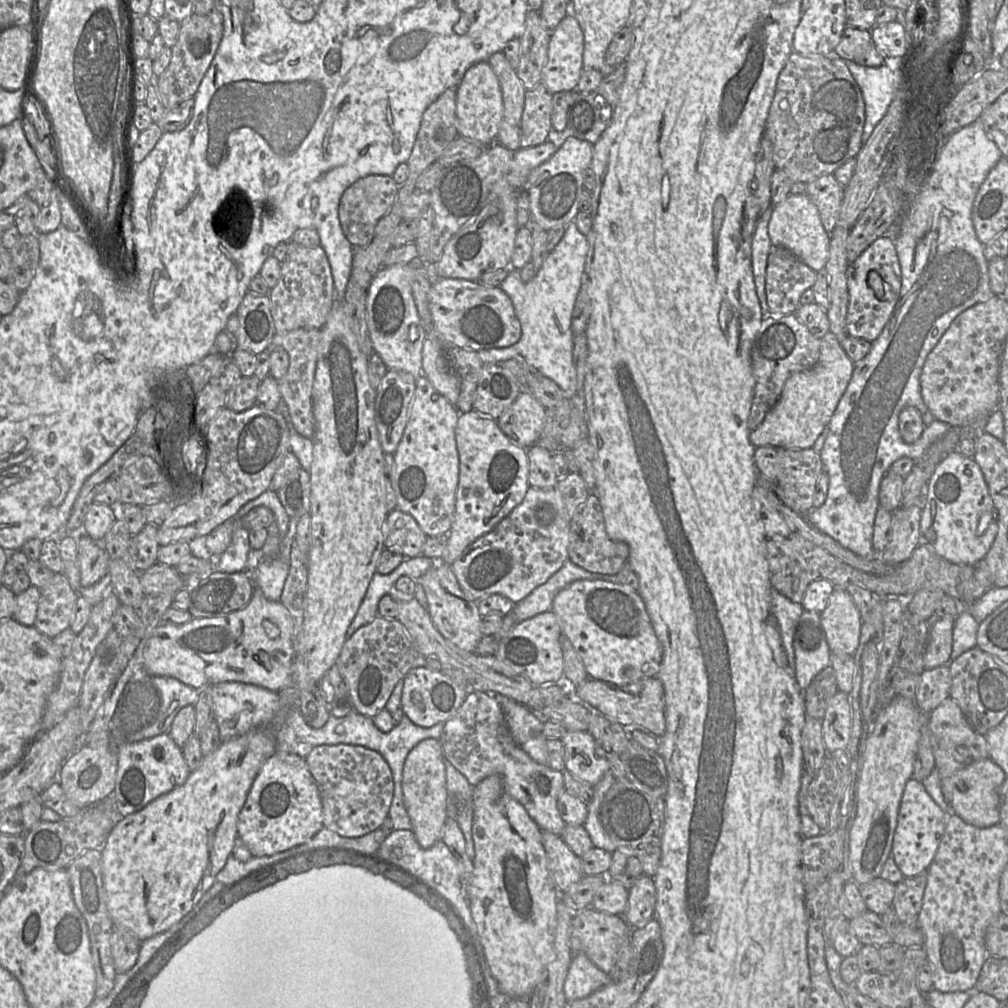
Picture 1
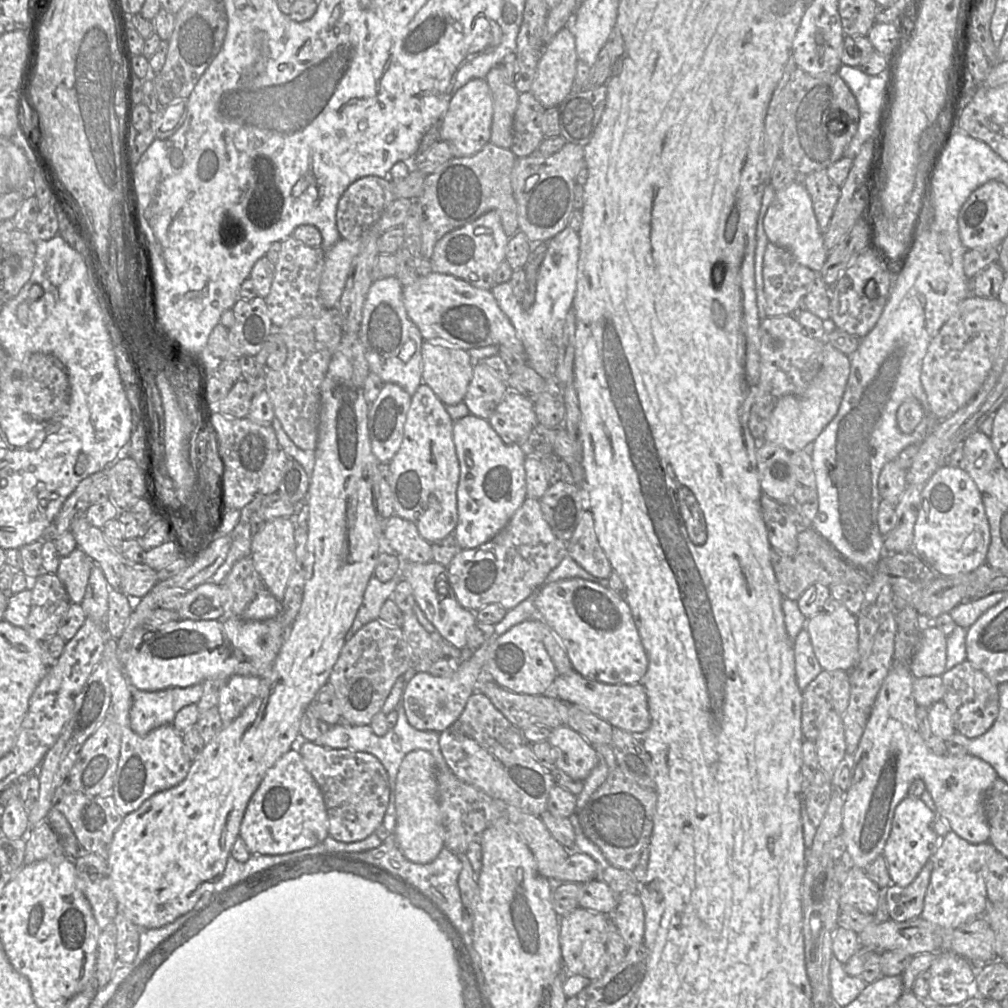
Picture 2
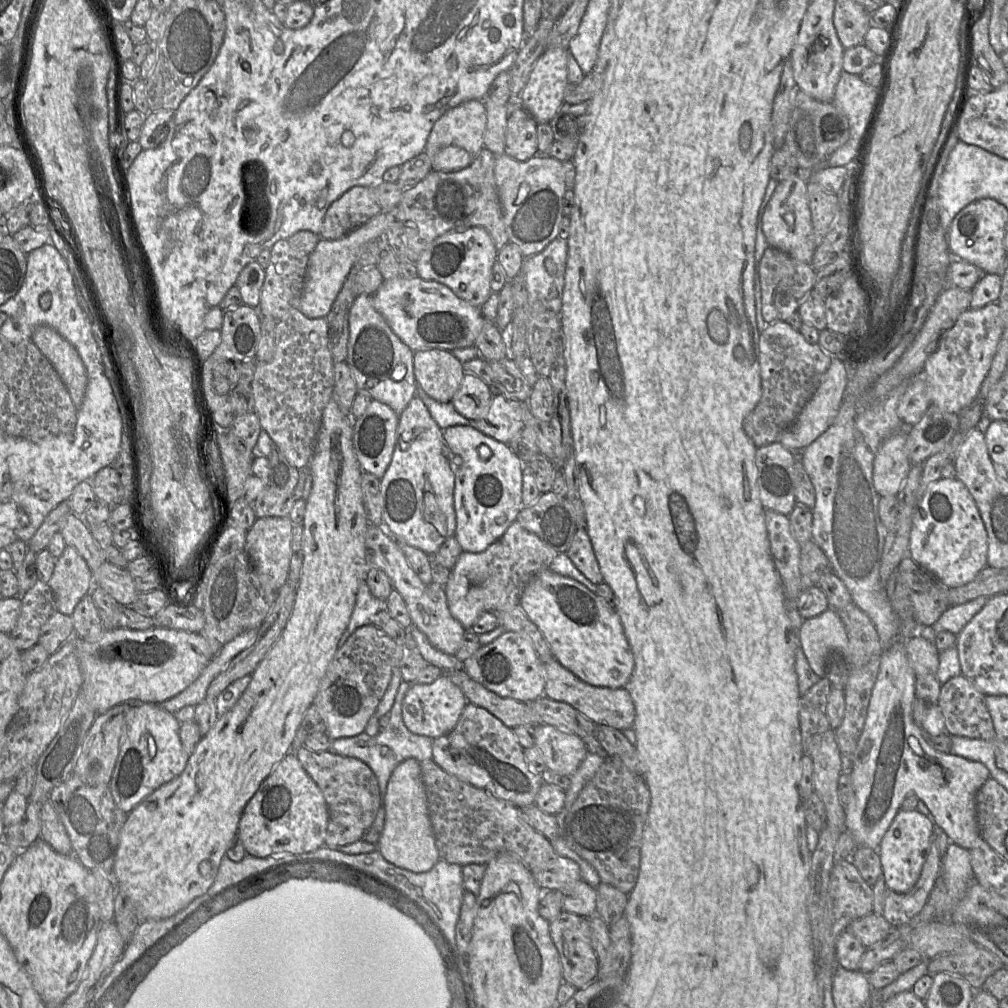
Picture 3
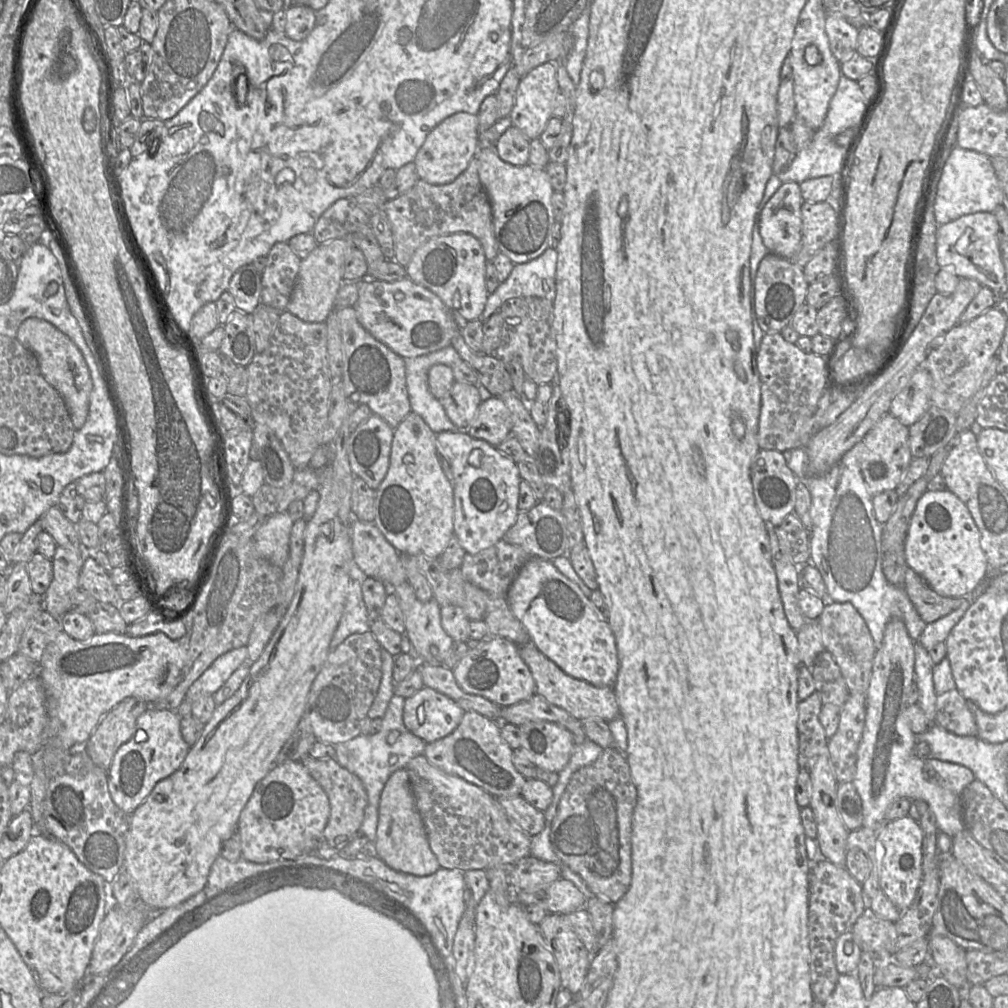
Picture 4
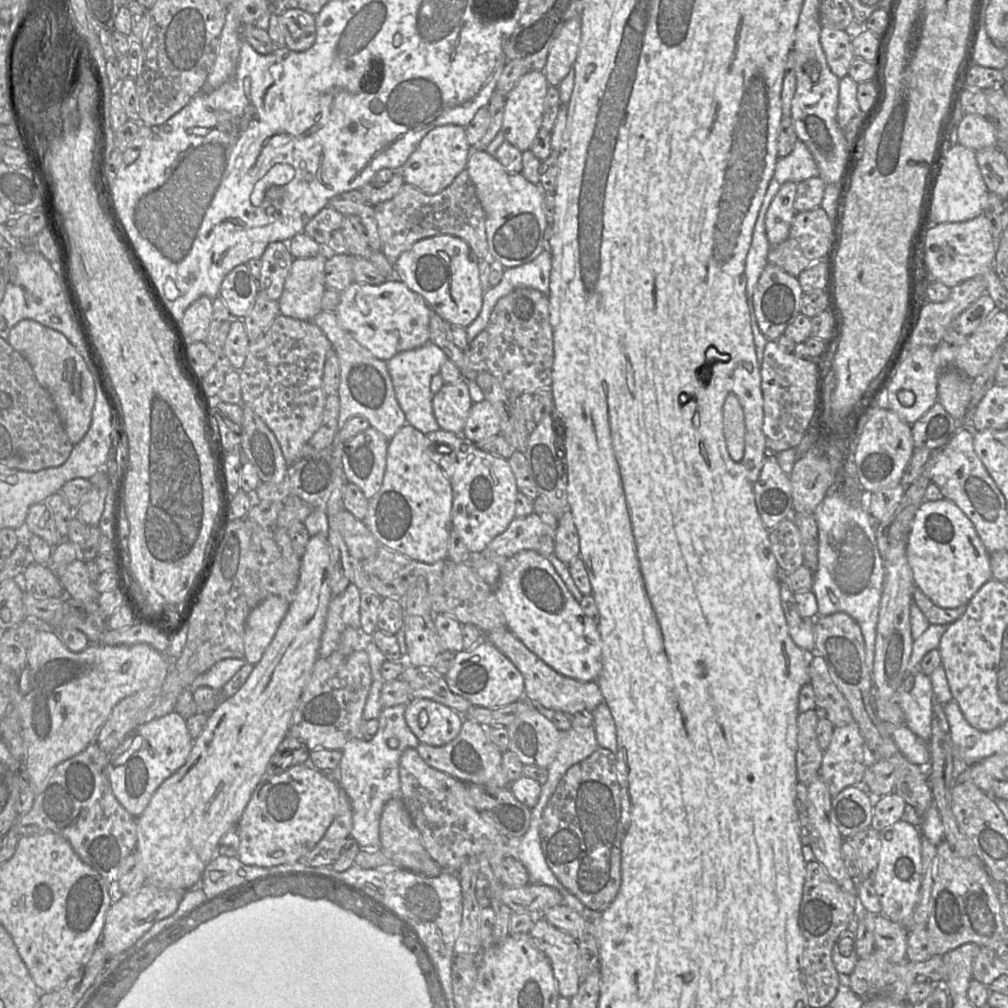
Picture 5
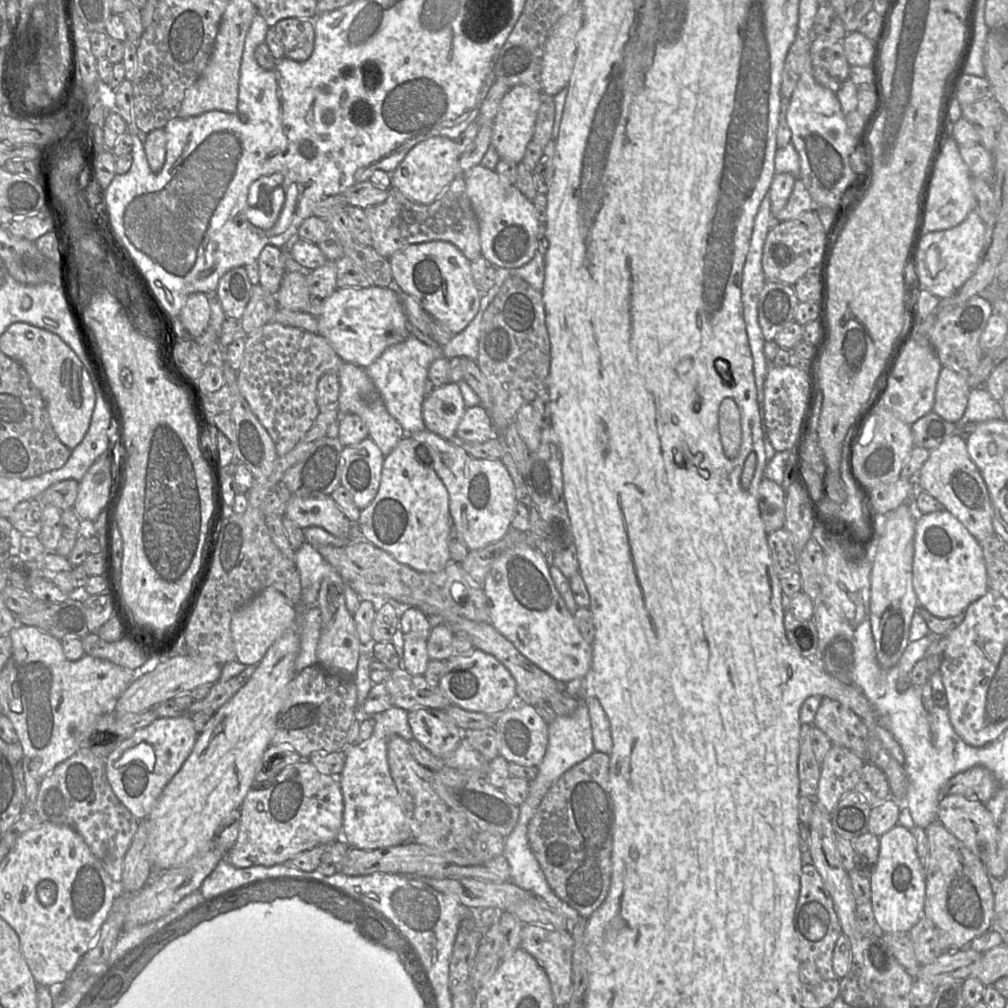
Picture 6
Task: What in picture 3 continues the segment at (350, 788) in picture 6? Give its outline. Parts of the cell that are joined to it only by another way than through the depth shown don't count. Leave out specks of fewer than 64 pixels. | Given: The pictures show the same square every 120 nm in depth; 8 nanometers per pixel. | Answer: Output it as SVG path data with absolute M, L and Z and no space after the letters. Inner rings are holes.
M402 680L397 690L393 706L389 712L390 721L385 729L381 729L375 736L369 736L365 731L352 737L342 737L331 741L329 751L343 757L356 758L367 764L375 774L380 790L380 807L375 820L369 830L381 833L385 823L384 799L388 781L396 766L409 758L415 758L419 762L433 760L433 739L410 732L402 720L402 701L412 683Z

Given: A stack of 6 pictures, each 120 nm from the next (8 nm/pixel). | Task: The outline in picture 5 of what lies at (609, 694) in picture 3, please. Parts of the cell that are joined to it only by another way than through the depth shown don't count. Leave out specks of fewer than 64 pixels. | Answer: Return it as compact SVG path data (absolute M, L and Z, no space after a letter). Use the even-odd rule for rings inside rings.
M508 628L484 633L484 637L508 657L522 673L525 682L524 699L543 711L560 711L565 714L573 714L584 709L593 711L604 702L601 689L596 681L581 682L558 673L529 650Z

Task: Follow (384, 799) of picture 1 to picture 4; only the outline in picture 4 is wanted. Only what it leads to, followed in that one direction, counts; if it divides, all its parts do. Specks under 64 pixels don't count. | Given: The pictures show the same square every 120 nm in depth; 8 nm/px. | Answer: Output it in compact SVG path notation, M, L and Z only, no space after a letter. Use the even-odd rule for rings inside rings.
M305 756L301 763L311 776L321 785L330 804L330 817L324 829L322 839L315 852L324 859L333 858L350 843L359 833L364 819L368 796L362 781L353 773L342 767L335 759L314 759Z

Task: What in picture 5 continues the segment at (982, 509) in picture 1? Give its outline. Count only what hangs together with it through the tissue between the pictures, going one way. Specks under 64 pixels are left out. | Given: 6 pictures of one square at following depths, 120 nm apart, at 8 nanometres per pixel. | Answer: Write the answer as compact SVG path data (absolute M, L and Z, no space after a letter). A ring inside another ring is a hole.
M946 498L922 502L911 524L906 556L913 573L914 585L935 605L953 609L968 604L979 589L992 577L989 554L973 523L954 502Z

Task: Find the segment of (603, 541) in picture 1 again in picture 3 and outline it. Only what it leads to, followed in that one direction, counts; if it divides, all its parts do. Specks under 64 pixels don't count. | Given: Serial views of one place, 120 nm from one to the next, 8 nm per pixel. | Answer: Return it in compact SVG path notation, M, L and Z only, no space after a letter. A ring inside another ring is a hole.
M585 527L577 529L566 554L591 582L598 585L604 582L598 560Z

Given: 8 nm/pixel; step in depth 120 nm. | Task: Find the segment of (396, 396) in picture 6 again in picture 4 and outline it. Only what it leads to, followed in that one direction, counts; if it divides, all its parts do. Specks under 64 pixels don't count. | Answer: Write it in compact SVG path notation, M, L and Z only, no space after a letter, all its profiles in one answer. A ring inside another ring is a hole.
M452 346L405 359L406 385L411 411L418 414L435 434L446 431L468 433L468 428L459 428L451 422L443 405L432 395L428 387L428 371L432 366L444 364L454 368L462 361Z

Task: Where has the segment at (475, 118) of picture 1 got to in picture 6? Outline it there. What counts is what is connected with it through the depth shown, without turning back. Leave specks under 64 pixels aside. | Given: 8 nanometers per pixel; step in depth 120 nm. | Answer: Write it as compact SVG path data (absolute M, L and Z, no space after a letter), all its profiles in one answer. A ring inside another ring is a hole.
M433 137L415 145L397 168L390 173L391 187L397 188L408 200L421 205L432 203L459 174L459 159L455 141Z

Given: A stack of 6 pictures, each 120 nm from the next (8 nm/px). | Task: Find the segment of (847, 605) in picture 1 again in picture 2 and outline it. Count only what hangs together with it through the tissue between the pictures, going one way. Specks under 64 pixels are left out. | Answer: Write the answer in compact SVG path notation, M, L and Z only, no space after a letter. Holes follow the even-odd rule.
M830 598L824 607L804 627L809 634L815 656L824 671L850 672L859 661L859 632L857 618L840 602Z

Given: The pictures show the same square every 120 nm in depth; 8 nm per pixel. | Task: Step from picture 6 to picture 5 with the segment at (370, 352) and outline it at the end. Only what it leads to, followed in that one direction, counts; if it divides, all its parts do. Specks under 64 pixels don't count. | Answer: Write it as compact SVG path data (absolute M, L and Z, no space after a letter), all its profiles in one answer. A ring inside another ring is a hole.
M397 277L380 285L352 283L340 293L336 309L339 324L376 358L388 361L396 354L429 342L429 322L433 311L418 293Z

